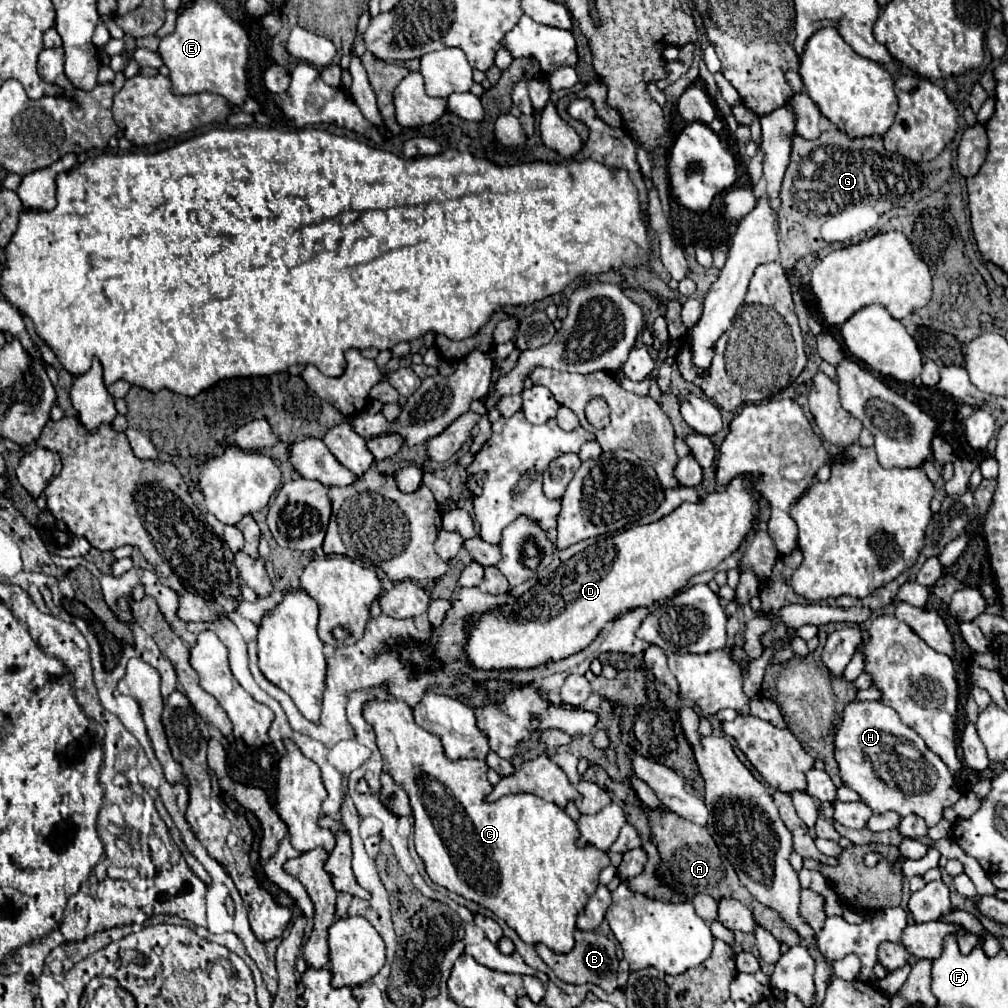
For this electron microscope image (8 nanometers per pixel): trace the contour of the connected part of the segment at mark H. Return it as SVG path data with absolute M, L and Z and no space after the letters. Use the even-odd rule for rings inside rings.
M853 700L845 706L835 736L835 760L845 786L861 794L861 800L869 804L875 814L889 810L895 810L901 816L917 814L933 828L943 818L943 810L953 806L961 796L955 788L953 774L943 760L881 700Z

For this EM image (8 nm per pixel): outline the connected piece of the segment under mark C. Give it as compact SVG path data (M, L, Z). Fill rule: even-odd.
M373 700L373 704L367 704L365 706L365 720L369 720L369 724L373 726L375 734L377 734L377 746L385 758L385 764L387 764L387 770L391 774L391 778L395 780L395 784L399 784L409 800L411 800L411 808L413 808L413 816L415 816L415 850L419 854L419 858L423 860L425 864L425 870L429 874L429 878L447 888L449 892L455 892L455 894L461 894L463 898L467 900L473 900L485 908L489 908L495 916L499 916L501 920L505 920L517 934L519 938L525 942L525 944L545 944L547 948L551 948L553 952L569 952L573 948L573 930L575 930L575 920L577 920L577 914L583 912L585 908L585 902L589 900L589 896L595 892L595 888L599 886L599 872L609 864L609 858L605 852L597 852L595 848L577 848L575 842L577 842L577 824L565 814L563 808L559 808L557 804L551 804L551 802L545 802L543 798L535 796L535 794L509 794L509 796L503 796L499 798L497 802L487 802L486 796L493 790L493 786L487 782L487 764L485 760L475 760L475 758L459 758L459 760L449 760L445 756L445 750L443 750L443 744L437 736L429 734L427 730L423 730L421 726L415 724L413 720L413 712L407 704L401 704L401 702L391 702L391 700L385 700L385 702L379 702L379 700Z

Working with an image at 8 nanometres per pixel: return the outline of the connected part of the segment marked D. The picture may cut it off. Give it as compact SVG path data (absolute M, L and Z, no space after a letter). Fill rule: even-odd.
M737 478L723 492L713 492L705 496L699 504L681 504L669 516L647 524L633 526L613 538L599 540L587 550L575 554L567 562L561 562L555 572L537 580L533 588L521 594L515 602L497 606L483 612L473 626L467 630L465 642L465 660L475 670L531 670L545 666L553 660L569 658L585 650L601 632L601 628L633 608L647 608L649 604L675 596L691 576L705 570L715 570L729 554L733 554L739 544L745 542L751 520L757 516L757 498L755 490L749 488L749 480Z

